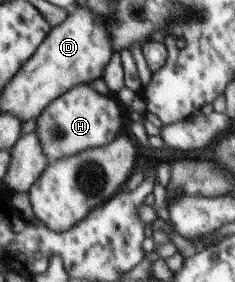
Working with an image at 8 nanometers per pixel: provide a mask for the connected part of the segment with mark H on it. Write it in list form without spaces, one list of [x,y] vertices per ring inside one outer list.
[[[82,84],[73,87],[44,109],[36,119],[34,132],[48,162],[52,163],[90,148],[105,147],[106,144],[114,142],[119,130],[121,130],[119,104],[113,98],[109,98],[109,94],[101,96],[89,85]]]

